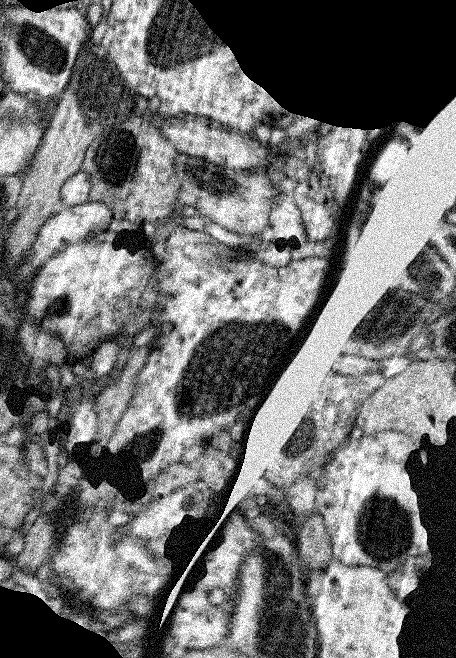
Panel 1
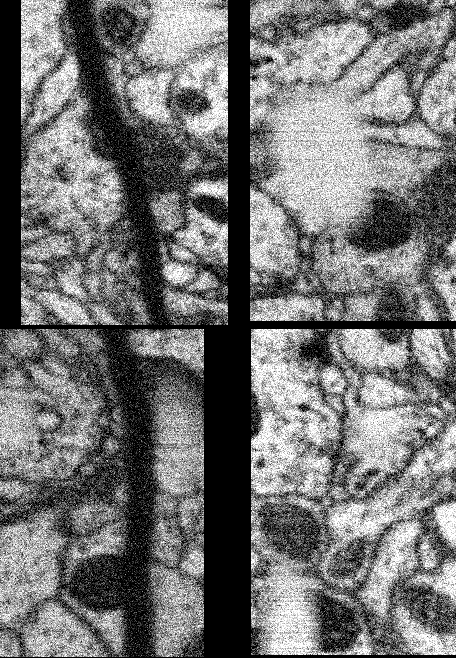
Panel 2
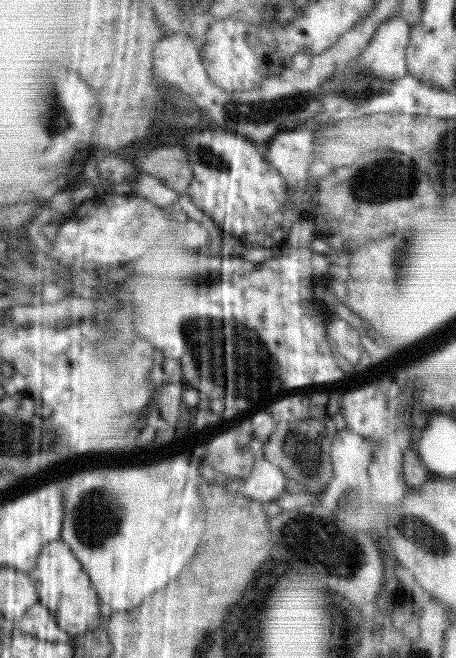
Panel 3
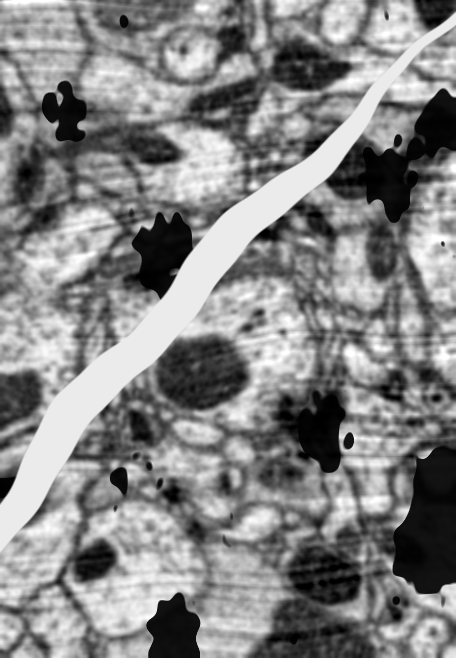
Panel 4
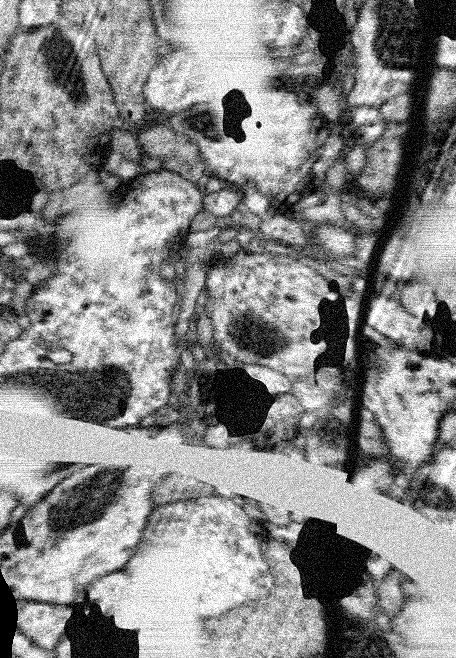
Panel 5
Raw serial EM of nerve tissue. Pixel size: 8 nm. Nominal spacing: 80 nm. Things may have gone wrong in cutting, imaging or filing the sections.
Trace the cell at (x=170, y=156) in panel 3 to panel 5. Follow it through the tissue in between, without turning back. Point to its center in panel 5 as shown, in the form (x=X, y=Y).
(x=179, y=155)

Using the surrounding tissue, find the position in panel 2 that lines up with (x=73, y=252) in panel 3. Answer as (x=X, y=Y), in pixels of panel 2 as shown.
(x=130, y=278)

